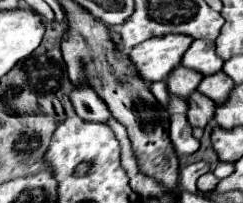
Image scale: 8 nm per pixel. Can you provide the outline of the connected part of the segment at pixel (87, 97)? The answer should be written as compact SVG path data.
M75 85L73 91L69 93L69 99L75 107L75 113L83 121L107 123L111 111L107 109L107 105L103 105L103 99L97 97L97 93L89 85Z

